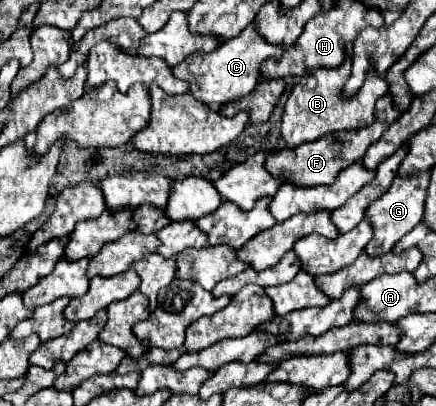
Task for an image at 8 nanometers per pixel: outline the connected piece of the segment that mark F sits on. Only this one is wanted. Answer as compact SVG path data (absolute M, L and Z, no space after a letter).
M385 95L379 105L377 105L377 119L373 125L363 127L359 131L339 131L339 135L323 135L323 139L317 139L315 143L305 143L295 147L295 151L291 149L281 149L273 155L267 157L267 171L273 177L279 177L287 183L293 185L301 185L301 187L313 187L313 185L331 185L337 177L339 171L347 169L351 163L357 163L363 159L363 151L367 151L367 147L375 141L381 139L381 133L385 131L385 127L389 127L389 123L393 123L401 111L395 107L395 103L391 103L391 95Z

